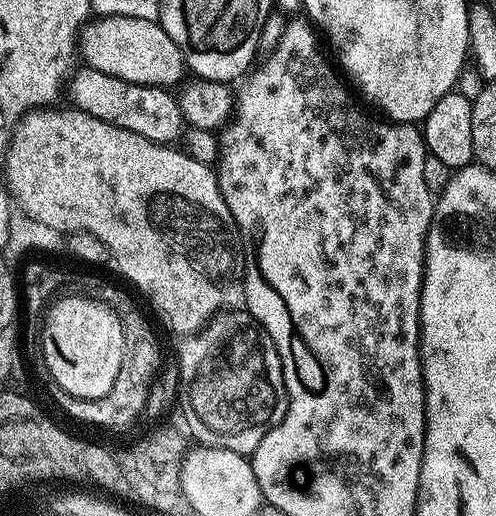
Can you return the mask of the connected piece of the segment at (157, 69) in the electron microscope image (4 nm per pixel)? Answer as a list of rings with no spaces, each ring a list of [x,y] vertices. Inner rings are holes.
[[[101,16],[93,20],[85,30],[85,43],[88,59],[86,63],[89,68],[102,71],[106,75],[114,75],[126,83],[173,87],[172,85],[179,86],[185,80],[186,54],[157,22]]]

